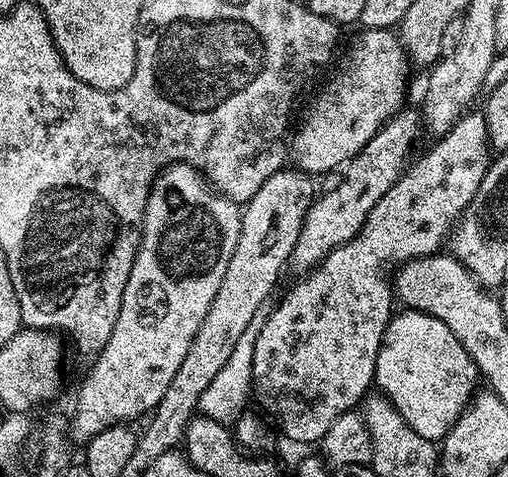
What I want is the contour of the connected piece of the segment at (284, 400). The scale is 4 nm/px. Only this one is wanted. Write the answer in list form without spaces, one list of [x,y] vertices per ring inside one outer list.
[[[485,114],[460,116],[445,135],[437,136],[433,142],[415,163],[413,160],[407,166],[392,189],[376,201],[360,233],[356,233],[352,241],[332,249],[317,267],[299,278],[302,280],[275,305],[274,311],[272,307],[262,324],[260,337],[256,337],[256,349],[252,353],[253,398],[275,419],[281,431],[296,443],[321,442],[332,422],[344,412],[353,410],[371,390],[376,357],[392,318],[390,306],[396,303],[394,289],[387,276],[403,263],[439,254],[458,218],[470,206],[472,197],[476,197],[480,181],[484,181],[492,162]]]

